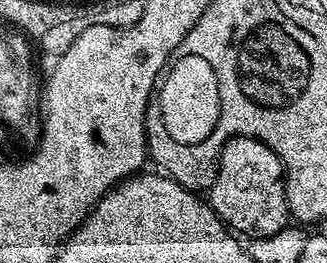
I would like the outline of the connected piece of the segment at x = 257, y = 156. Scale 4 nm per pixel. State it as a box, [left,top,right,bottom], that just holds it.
[209,136,288,240]

